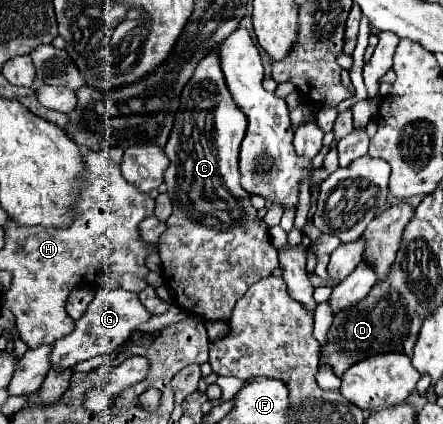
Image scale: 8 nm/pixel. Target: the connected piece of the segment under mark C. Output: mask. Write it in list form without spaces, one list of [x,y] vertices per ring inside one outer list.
[[[207,54],[207,58],[203,58],[203,62],[195,68],[191,82],[183,88],[175,124],[165,144],[165,152],[171,160],[165,172],[165,184],[173,202],[173,214],[167,220],[167,230],[159,240],[163,280],[175,292],[175,304],[201,320],[231,318],[237,300],[247,292],[251,282],[257,282],[279,268],[277,250],[271,244],[269,228],[257,216],[247,190],[241,186],[239,148],[245,128],[247,118],[239,106],[235,106],[235,100],[227,90],[223,72],[219,70],[219,58],[215,58],[215,54]]]

